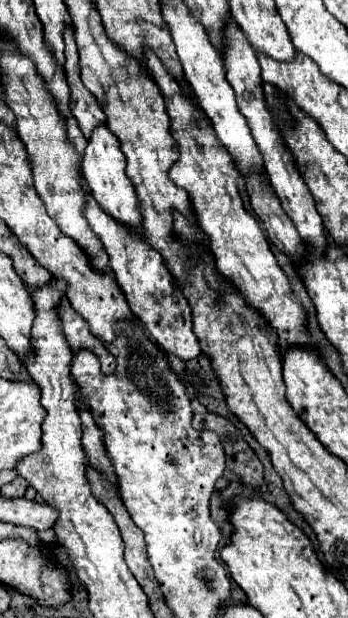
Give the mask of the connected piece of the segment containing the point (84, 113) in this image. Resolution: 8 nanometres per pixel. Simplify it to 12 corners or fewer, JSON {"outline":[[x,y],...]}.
{"outline":[[71,27],[65,33],[69,109],[89,141],[105,113],[79,77]]}

